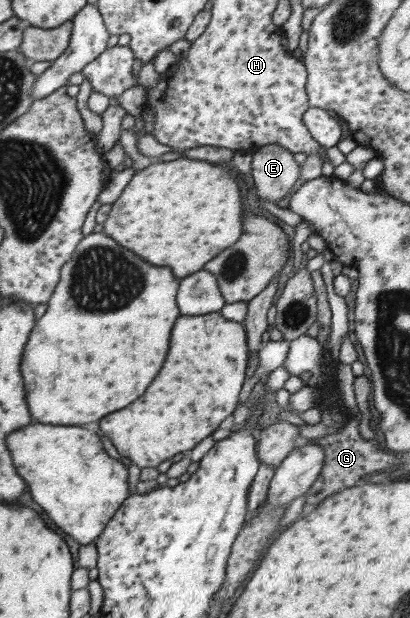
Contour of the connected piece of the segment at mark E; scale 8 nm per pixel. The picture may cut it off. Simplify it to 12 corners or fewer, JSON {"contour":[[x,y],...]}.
{"contour":[[275,143],[253,154],[257,195],[276,204],[298,181],[292,151]]}

